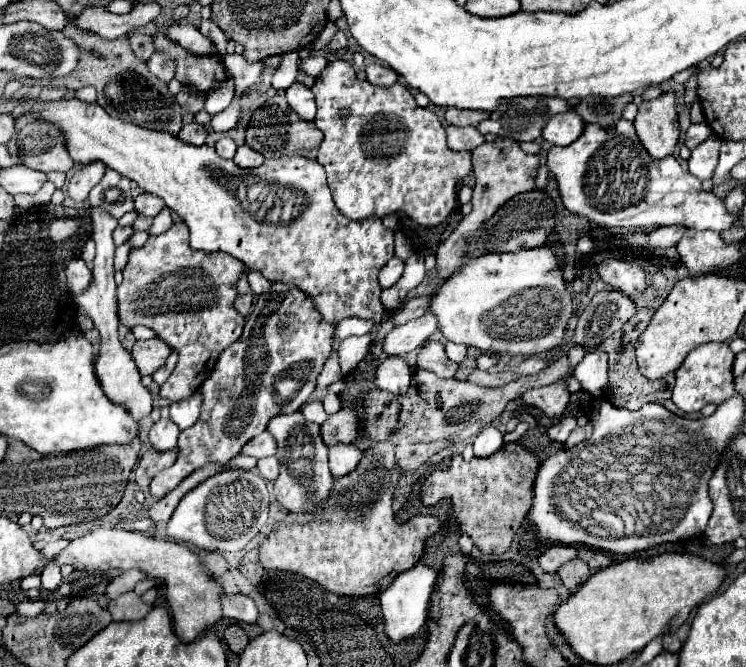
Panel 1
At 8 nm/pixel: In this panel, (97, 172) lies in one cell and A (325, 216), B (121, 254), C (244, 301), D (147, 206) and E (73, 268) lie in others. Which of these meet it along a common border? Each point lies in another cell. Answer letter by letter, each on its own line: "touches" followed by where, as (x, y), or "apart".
A: touches (94, 161)
B: apart
C: apart
D: apart
E: apart

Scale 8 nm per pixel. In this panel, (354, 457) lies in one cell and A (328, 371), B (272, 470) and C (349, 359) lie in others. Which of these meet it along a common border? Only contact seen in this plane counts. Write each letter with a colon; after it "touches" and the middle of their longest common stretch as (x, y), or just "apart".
A: apart
B: apart
C: apart

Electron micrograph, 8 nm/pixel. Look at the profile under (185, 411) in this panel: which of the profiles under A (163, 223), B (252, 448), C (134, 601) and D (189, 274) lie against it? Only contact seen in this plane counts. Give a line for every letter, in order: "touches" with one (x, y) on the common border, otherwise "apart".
A: apart
B: apart
C: apart
D: touches (184, 398)

